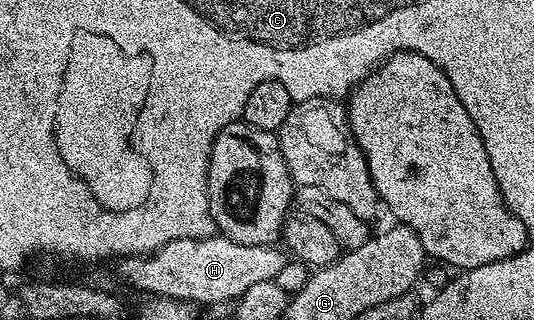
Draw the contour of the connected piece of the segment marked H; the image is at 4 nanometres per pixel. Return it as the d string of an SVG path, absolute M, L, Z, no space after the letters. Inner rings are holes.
M220 233L206 239L177 239L168 241L148 255L131 255L117 264L118 275L138 291L159 299L177 299L183 303L226 303L260 281L275 280L288 262L287 256L277 246L240 245L225 239Z

